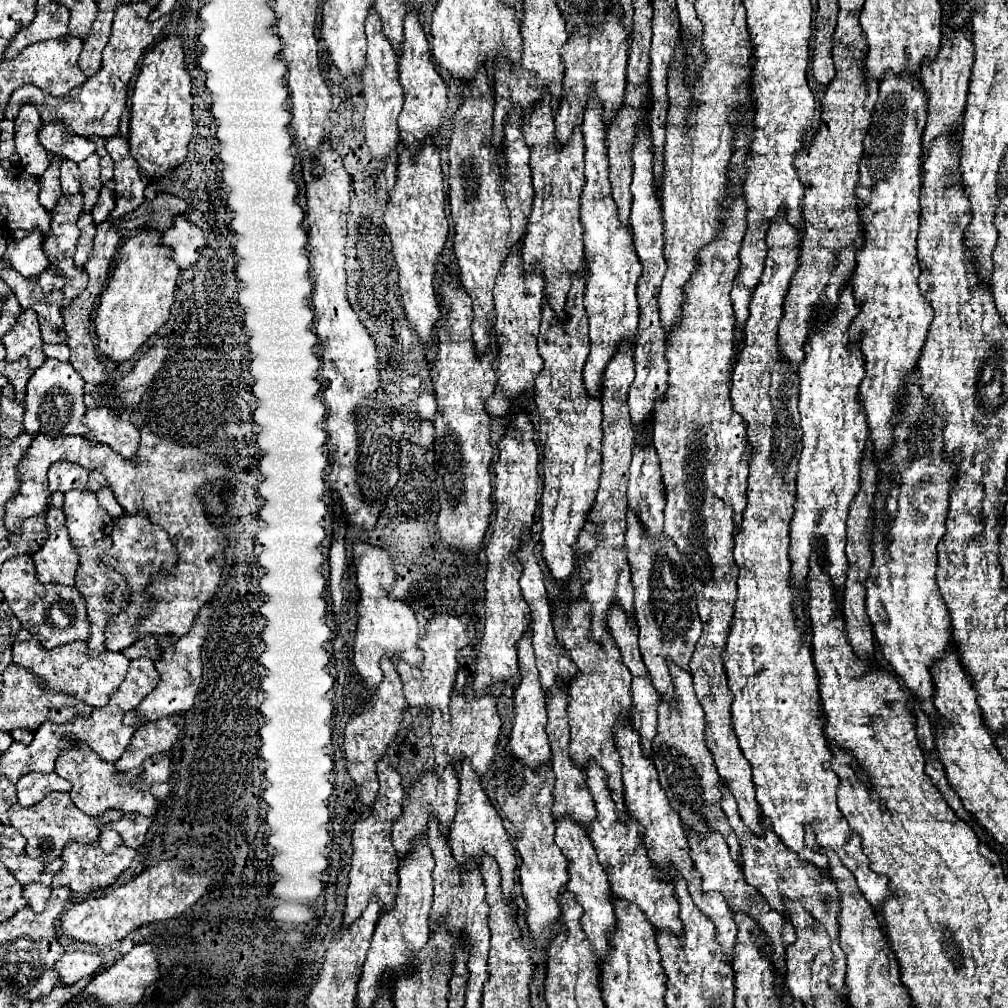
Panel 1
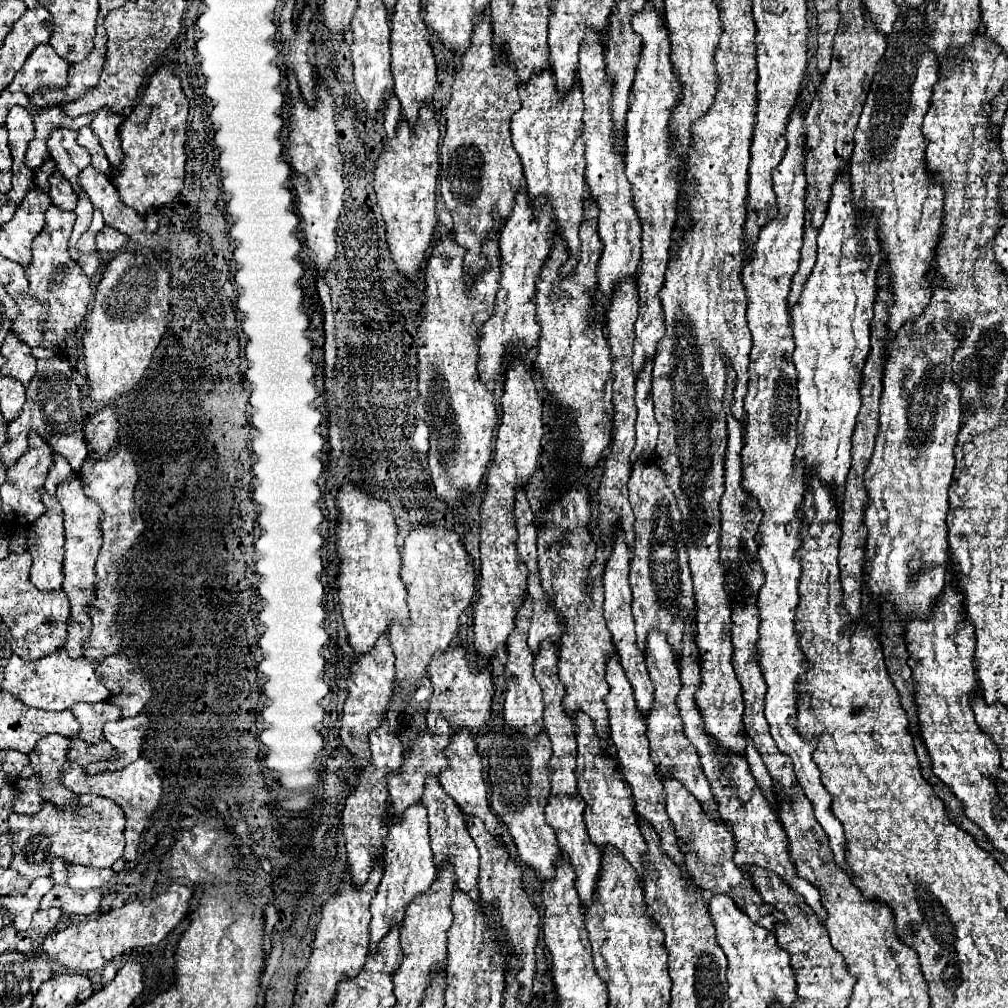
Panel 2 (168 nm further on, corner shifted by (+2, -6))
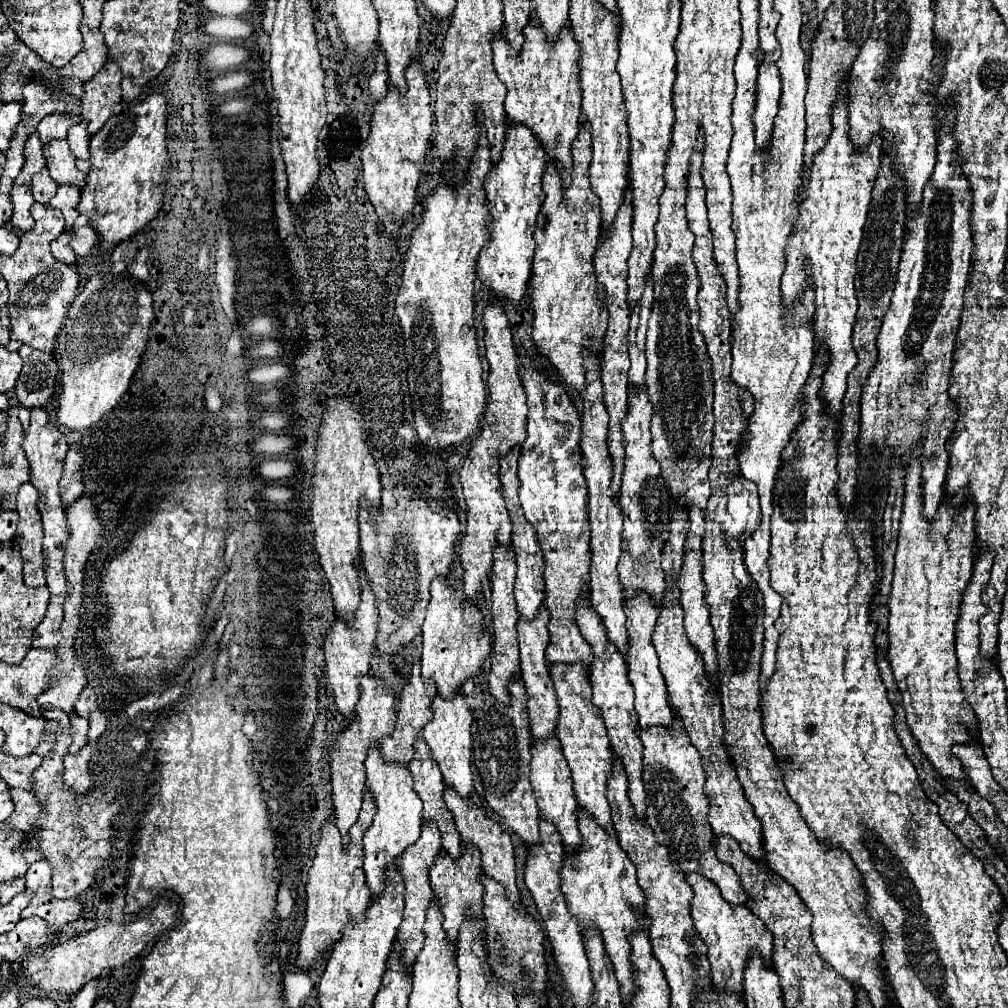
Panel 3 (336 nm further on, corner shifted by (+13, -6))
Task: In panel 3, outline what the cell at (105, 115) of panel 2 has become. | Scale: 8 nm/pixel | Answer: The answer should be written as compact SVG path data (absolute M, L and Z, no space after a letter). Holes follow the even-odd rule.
M108 62L90 82L86 82L80 104L84 120L88 120L88 136L94 136L106 120L114 116L112 106L120 102L120 80L122 72L118 70L118 64Z

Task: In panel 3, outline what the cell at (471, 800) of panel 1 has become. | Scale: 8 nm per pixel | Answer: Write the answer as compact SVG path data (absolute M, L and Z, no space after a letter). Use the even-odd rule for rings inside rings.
M460 694L458 698L446 702L442 698L434 698L432 704L434 710L434 718L424 726L422 736L430 748L430 756L432 760L438 764L442 778L444 778L444 786L456 790L464 802L470 800L472 790L474 790L474 776L472 776L472 736L470 736L470 726L472 726L472 714L468 710L468 704L464 700L464 694Z

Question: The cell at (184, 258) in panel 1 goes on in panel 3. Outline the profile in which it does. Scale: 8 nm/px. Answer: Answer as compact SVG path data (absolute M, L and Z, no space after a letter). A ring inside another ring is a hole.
M50 142L50 146L44 146L44 156L46 156L46 166L58 186L62 184L74 184L78 190L84 188L86 184L86 174L76 168L76 158L70 152L68 142Z

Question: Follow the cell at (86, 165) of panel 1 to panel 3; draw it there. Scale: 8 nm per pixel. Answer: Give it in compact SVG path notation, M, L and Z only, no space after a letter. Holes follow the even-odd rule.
M62 114L46 116L38 124L38 136L44 146L48 146L52 140L64 140L68 136L68 128L78 122L78 118L64 118Z

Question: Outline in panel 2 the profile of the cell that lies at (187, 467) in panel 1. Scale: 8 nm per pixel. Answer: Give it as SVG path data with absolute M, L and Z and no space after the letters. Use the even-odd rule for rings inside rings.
M37 432L29 434L29 446L31 446L31 450L27 450L13 466L7 468L7 480L1 486L3 512L11 522L17 522L21 526L33 524L41 516L41 510L45 510L45 506L41 502L41 488L43 488L45 476L53 464L53 452L51 452L49 444Z

